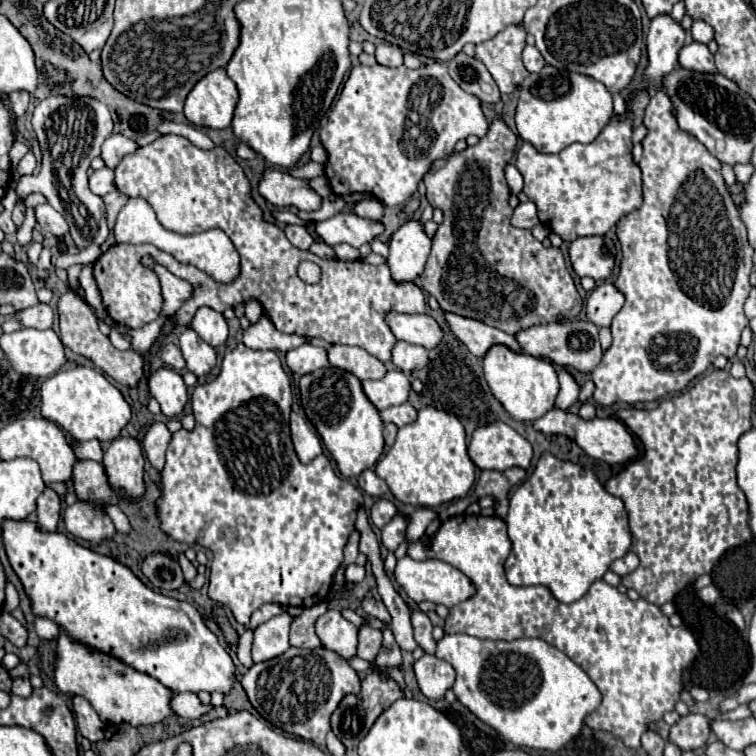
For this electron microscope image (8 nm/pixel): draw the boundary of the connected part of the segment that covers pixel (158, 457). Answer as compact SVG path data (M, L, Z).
M154 422L154 424L150 426L150 430L146 432L146 438L144 438L142 446L144 446L146 458L150 460L152 466L160 466L160 468L164 466L164 462L166 462L164 454L166 454L170 436L172 436L172 434L170 434L170 430L166 428L164 422Z

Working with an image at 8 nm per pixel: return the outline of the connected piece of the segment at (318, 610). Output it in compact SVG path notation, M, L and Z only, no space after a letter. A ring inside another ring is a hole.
M326 602L304 608L304 612L294 618L290 628L290 644L300 648L318 648L322 642L316 636L316 620L326 612Z

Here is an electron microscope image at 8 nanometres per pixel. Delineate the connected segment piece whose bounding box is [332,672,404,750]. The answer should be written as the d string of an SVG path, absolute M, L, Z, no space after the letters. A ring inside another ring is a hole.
M368 672L366 678L362 678L362 690L360 694L350 694L344 696L344 700L340 702L340 706L334 710L332 714L332 732L338 736L338 740L348 748L356 748L360 744L360 740L368 734L368 730L372 728L372 724L376 722L376 718L398 698L402 698L402 690L398 688L398 684L394 680L386 680L382 674L378 672Z

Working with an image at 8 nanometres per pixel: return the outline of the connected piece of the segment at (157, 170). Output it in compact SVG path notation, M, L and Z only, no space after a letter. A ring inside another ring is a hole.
M164 134L164 136L160 136L158 140L154 140L154 142L146 144L146 146L140 146L136 152L126 154L126 156L120 160L120 164L116 166L114 174L116 174L116 178L114 178L116 188L118 188L122 194L126 194L126 196L144 198L144 200L154 208L154 212L156 212L156 216L158 216L158 222L160 222L166 230L180 232L180 234L200 234L200 232L206 232L206 230L212 230L212 228L220 228L220 230L224 230L224 232L228 234L228 238L230 238L230 240L234 242L234 246L240 250L241 257L240 276L230 284L218 284L218 282L212 280L208 274L204 274L202 270L198 270L198 268L194 268L194 266L190 266L190 264L178 264L178 262L176 262L176 264L162 264L162 260L158 260L158 264L164 266L166 270L170 270L174 276L178 276L178 278L182 278L182 280L186 280L186 282L190 282L190 284L198 284L198 292L210 292L210 294L212 294L212 308L218 310L218 312L224 312L226 308L236 308L238 304L244 304L244 302L248 302L248 300L254 298L254 300L258 300L258 302L264 306L264 314L268 314L268 318L272 320L272 324L276 326L276 330L280 330L280 332L290 332L290 334L300 334L300 336L306 336L306 338L324 338L324 340L328 340L328 342L332 342L332 344L360 346L360 348L364 348L366 352L370 352L372 356L376 356L378 360L382 360L382 362L388 362L388 360L390 360L390 350L392 350L392 346L394 346L394 342L396 342L394 334L390 332L390 328L388 328L386 322L384 322L384 314L386 314L388 310L406 312L406 314L422 314L422 312L426 312L426 298L424 298L422 290L420 290L414 282L396 282L396 280L392 278L390 268L388 268L386 264L372 266L372 264L364 262L364 260L346 260L346 262L344 262L344 260L338 260L338 258L336 258L336 260L326 260L326 258L314 256L312 252L306 252L306 250L300 250L300 248L292 246L292 244L288 242L288 238L284 236L284 232L282 232L276 224L270 224L270 222L264 220L264 214L262 214L260 206L258 206L258 204L254 202L254 198L252 198L250 180L246 178L244 170L236 164L236 160L234 160L224 148L218 148L218 146L216 146L214 150L200 150L200 148L196 148L192 142L188 142L184 136ZM302 260L312 260L312 262L316 262L316 264L320 266L320 270L322 270L322 280L320 280L318 284L306 284L306 282L302 282L302 280L298 278L296 270L298 270L298 264L300 264Z

